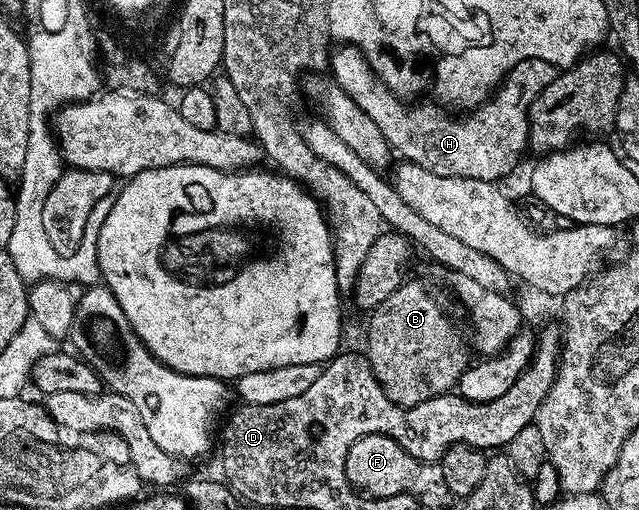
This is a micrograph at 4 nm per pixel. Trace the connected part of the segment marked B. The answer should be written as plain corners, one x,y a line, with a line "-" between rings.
402,283
383,305
373,308
363,354
369,359
383,393
401,407
419,405
437,395
450,394
470,366
467,339
457,332
449,315
421,283

